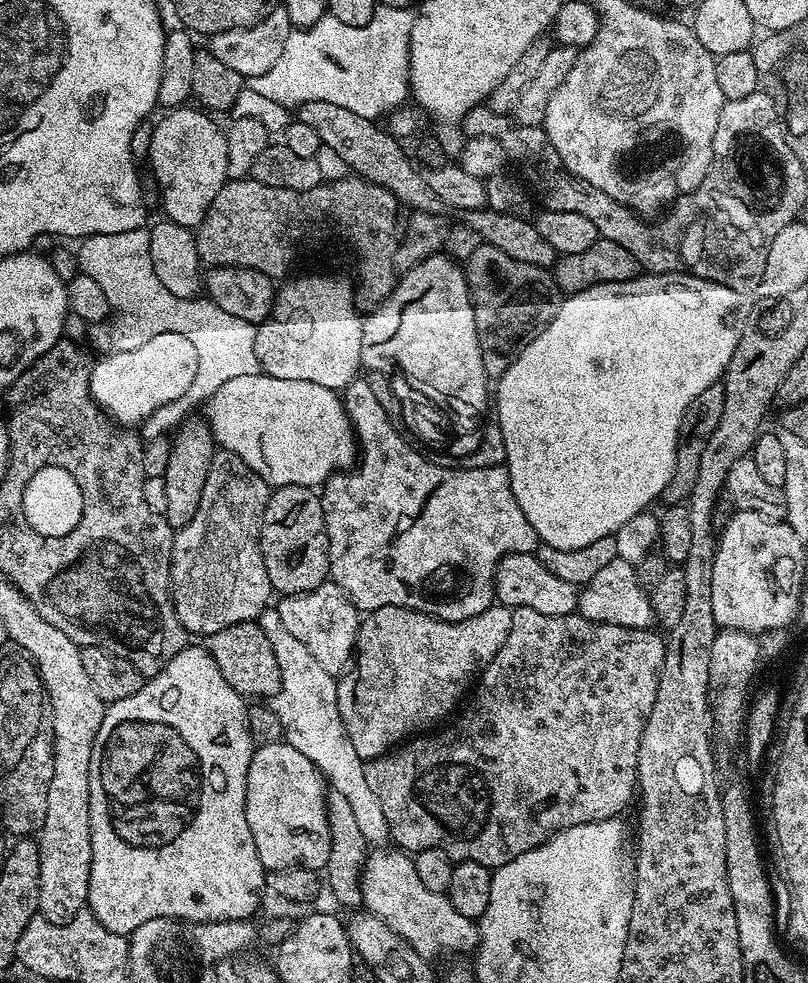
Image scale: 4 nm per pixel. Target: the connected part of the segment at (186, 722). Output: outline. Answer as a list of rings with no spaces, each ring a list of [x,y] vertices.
[[[202,646],[183,648],[158,675],[145,679],[144,685],[138,690],[138,694],[134,694],[130,698],[122,698],[122,702],[114,702],[105,707],[102,726],[98,726],[98,734],[94,738],[94,750],[90,754],[90,842],[92,843],[92,861],[90,862],[90,886],[88,887],[86,908],[87,911],[94,914],[94,918],[98,918],[98,922],[102,922],[102,926],[106,926],[106,930],[110,930],[119,936],[131,937],[145,926],[150,925],[152,918],[173,916],[176,919],[185,920],[189,924],[198,925],[218,922],[219,920],[252,920],[255,917],[255,912],[259,910],[260,904],[262,905],[266,869],[262,866],[262,858],[258,858],[258,846],[254,846],[254,834],[250,834],[250,826],[246,823],[246,778],[250,770],[250,758],[253,751],[254,745],[250,734],[250,726],[248,725],[245,697],[237,696],[236,691],[228,687],[225,680],[220,679],[218,662]]]

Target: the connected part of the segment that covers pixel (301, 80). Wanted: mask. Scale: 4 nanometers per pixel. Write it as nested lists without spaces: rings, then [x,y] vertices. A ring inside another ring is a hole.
[[[377,7],[366,26],[346,26],[344,22],[338,22],[338,18],[326,14],[317,24],[292,31],[290,38],[286,38],[286,47],[282,49],[278,62],[274,62],[266,74],[247,77],[247,87],[289,110],[299,109],[300,105],[311,100],[321,100],[334,102],[334,106],[346,106],[346,110],[367,120],[379,121],[409,99],[410,30],[413,26],[411,7]]]

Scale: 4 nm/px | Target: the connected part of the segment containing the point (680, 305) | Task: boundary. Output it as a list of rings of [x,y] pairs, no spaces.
[[[688,272],[641,274],[626,282],[590,286],[561,299],[558,314],[554,314],[550,326],[546,326],[546,330],[542,330],[542,334],[526,346],[526,350],[513,358],[506,374],[502,374],[494,384],[494,422],[502,430],[502,442],[506,442],[504,464],[510,478],[510,490],[514,490],[518,506],[522,506],[522,514],[526,514],[526,522],[534,526],[540,544],[549,544],[558,550],[578,550],[582,546],[590,546],[590,542],[598,542],[598,538],[615,536],[618,529],[634,518],[634,514],[651,509],[652,503],[663,497],[674,474],[682,414],[686,414],[686,406],[690,406],[690,402],[694,402],[706,386],[717,384],[730,366],[730,358],[734,358],[738,338],[742,338],[746,323],[744,300],[738,290],[730,290],[730,286],[722,286]]]

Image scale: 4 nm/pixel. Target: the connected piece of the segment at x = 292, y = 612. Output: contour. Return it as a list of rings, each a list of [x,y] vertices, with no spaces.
[[[325,582],[314,590],[303,592],[297,596],[284,596],[281,604],[275,605],[276,613],[282,618],[282,626],[314,654],[314,659],[322,665],[330,675],[339,677],[340,671],[353,659],[356,642],[361,635],[361,613],[354,607],[344,591],[336,584]]]

